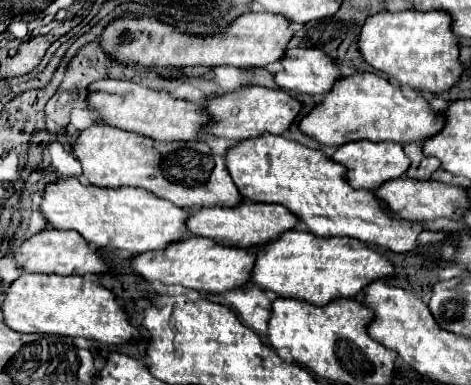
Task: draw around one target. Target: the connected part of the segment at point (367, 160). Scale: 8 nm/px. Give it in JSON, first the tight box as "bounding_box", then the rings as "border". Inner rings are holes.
{"bounding_box":[332,140,410,190],"border":[[[370,140],[348,142],[344,146],[338,146],[332,158],[346,168],[346,180],[352,184],[352,188],[364,190],[374,190],[386,180],[400,178],[410,166],[410,160],[402,152],[402,144],[396,142],[370,142]]]}

